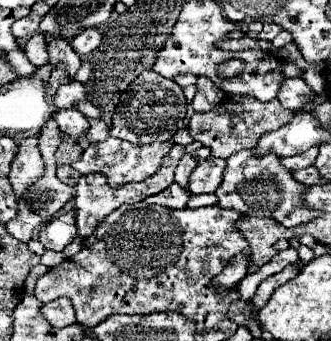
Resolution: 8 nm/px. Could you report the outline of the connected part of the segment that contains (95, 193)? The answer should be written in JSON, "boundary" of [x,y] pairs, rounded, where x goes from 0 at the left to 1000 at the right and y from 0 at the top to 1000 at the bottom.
{"boundary":[[[526,425],[514,437],[514,455],[502,455],[502,466],[489,472],[489,490],[477,501],[477,513],[459,513],[453,525],[435,525],[429,537],[387,537],[381,548],[363,548],[363,554],[338,554],[338,548],[320,548],[320,531],[308,525],[308,513],[248,513],[236,543],[230,543],[230,572],[224,572],[224,619],[230,619],[230,666],[236,666],[236,689],[248,701],[272,695],[290,666],[314,648],[314,636],[326,636],[338,619],[350,619],[356,607],[369,607],[375,595],[417,595],[417,589],[435,589],[441,578],[453,572],[471,572],[495,554],[508,554],[520,537],[526,537],[526,496],[544,472],[544,460],[556,455],[556,431],[550,425]]]}

